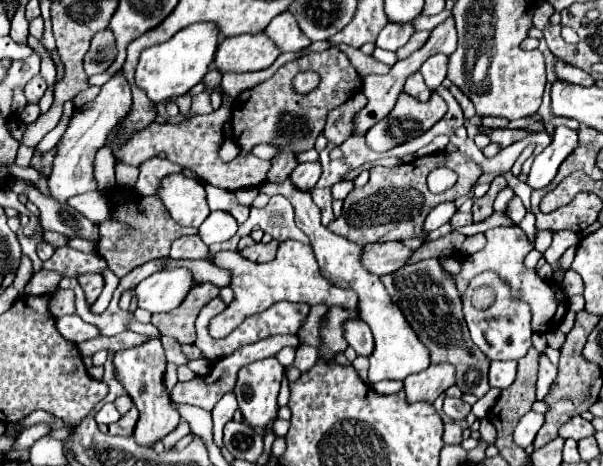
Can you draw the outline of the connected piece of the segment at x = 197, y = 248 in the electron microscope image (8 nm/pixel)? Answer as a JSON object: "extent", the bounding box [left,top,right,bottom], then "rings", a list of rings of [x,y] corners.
{"extent":[170,235,358,339],"rings":[[[184,235],[176,239],[170,255],[180,259],[208,259],[216,267],[220,265],[220,269],[226,269],[232,273],[230,287],[234,291],[234,301],[222,313],[214,317],[209,325],[209,333],[215,339],[226,337],[246,317],[262,313],[278,301],[308,303],[308,305],[340,305],[344,309],[356,309],[356,303],[358,303],[358,297],[354,291],[334,287],[328,279],[322,277],[310,245],[304,245],[292,239],[280,243],[278,253],[270,263],[252,263],[244,259],[238,251],[218,251],[216,255],[212,255],[208,251],[208,245],[200,239],[200,235]]]}

